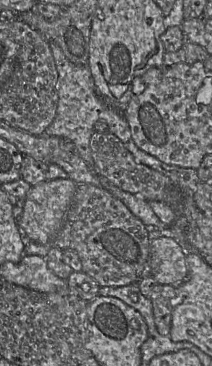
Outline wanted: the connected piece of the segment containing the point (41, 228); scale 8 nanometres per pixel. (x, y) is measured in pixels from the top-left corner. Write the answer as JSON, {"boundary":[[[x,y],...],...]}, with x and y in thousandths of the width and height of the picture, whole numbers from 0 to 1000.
{"boundary":[[[330,486],[222,489],[151,508],[123,536],[104,587],[75,596],[123,650],[179,667],[245,667],[297,617],[358,516],[363,500]]]}

